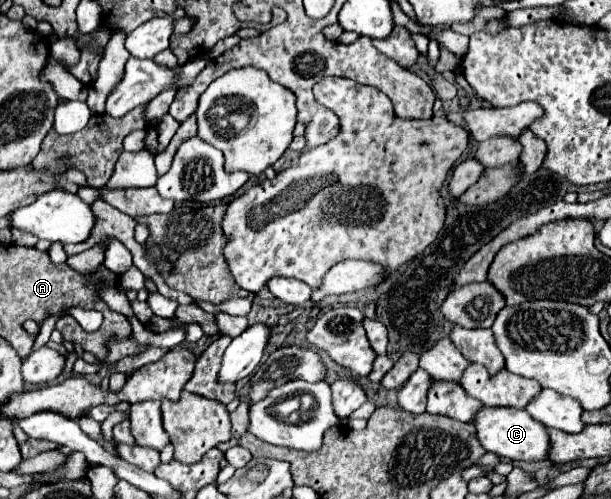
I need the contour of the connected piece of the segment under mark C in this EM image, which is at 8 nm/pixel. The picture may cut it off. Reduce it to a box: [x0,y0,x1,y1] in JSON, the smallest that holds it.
[472,406,548,460]

